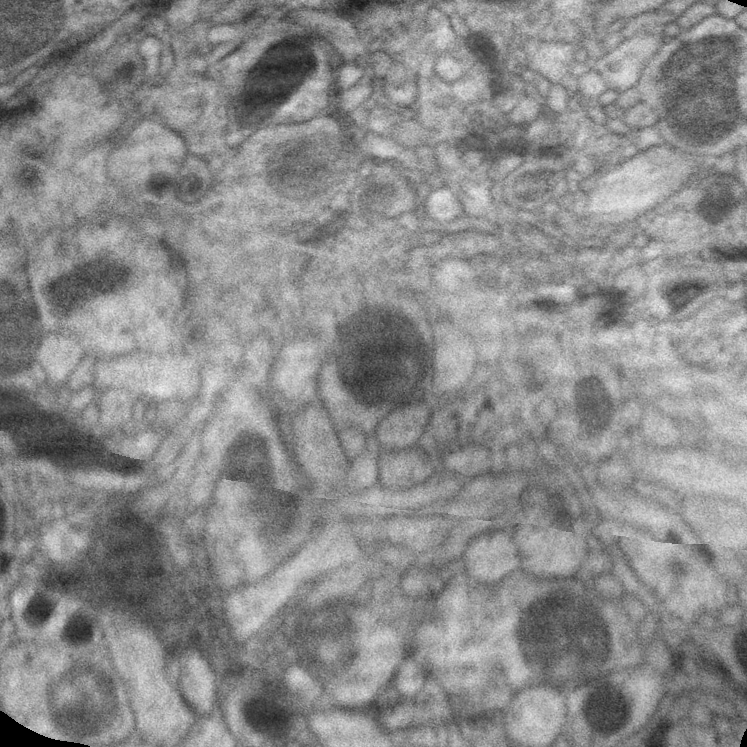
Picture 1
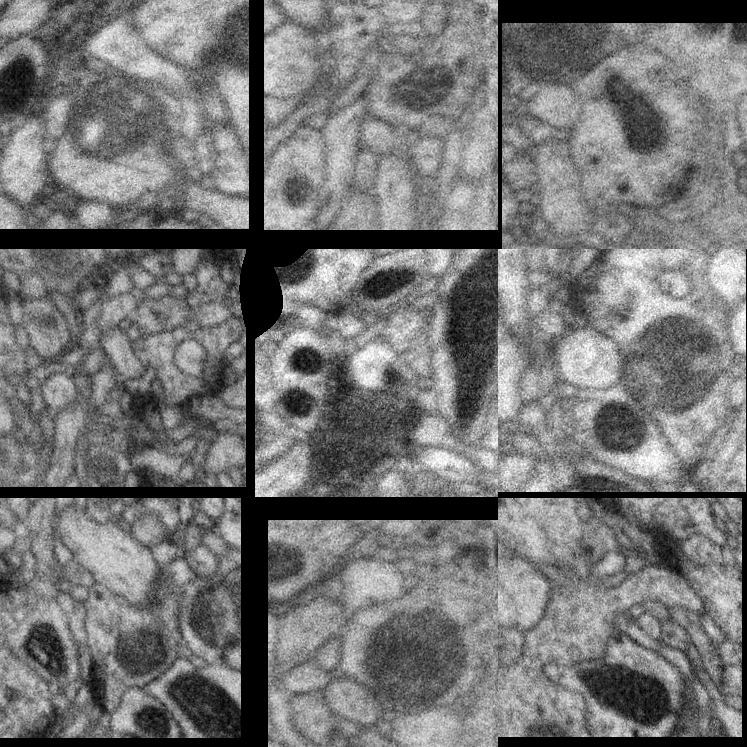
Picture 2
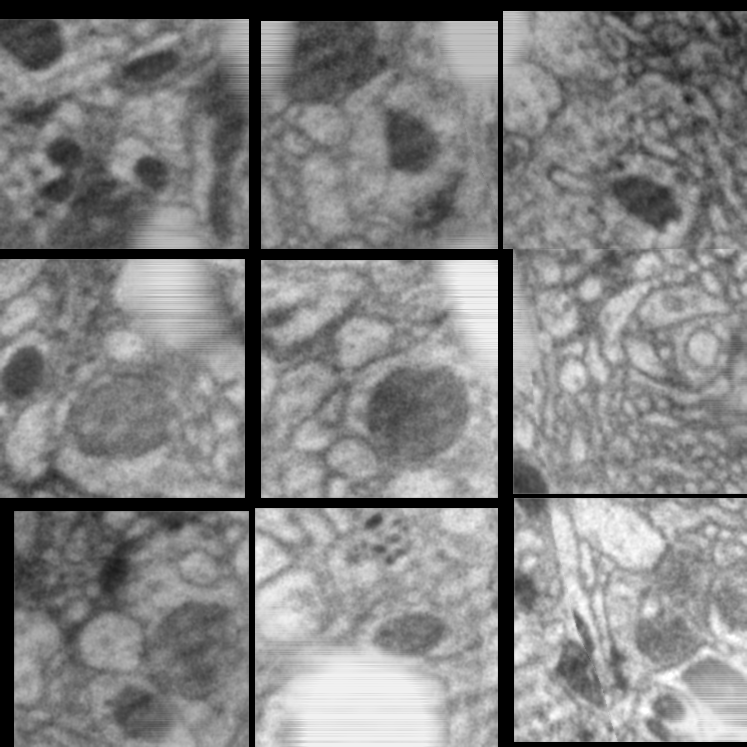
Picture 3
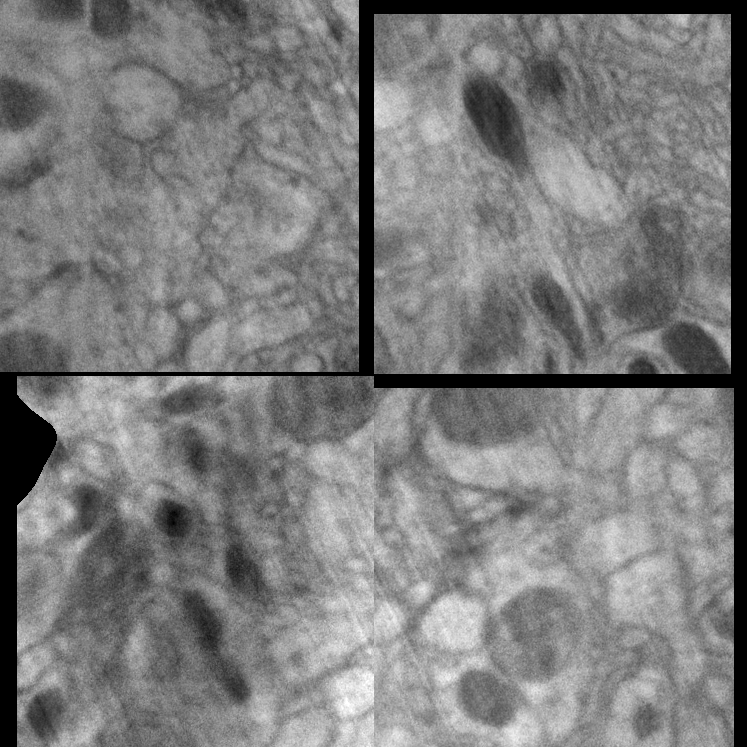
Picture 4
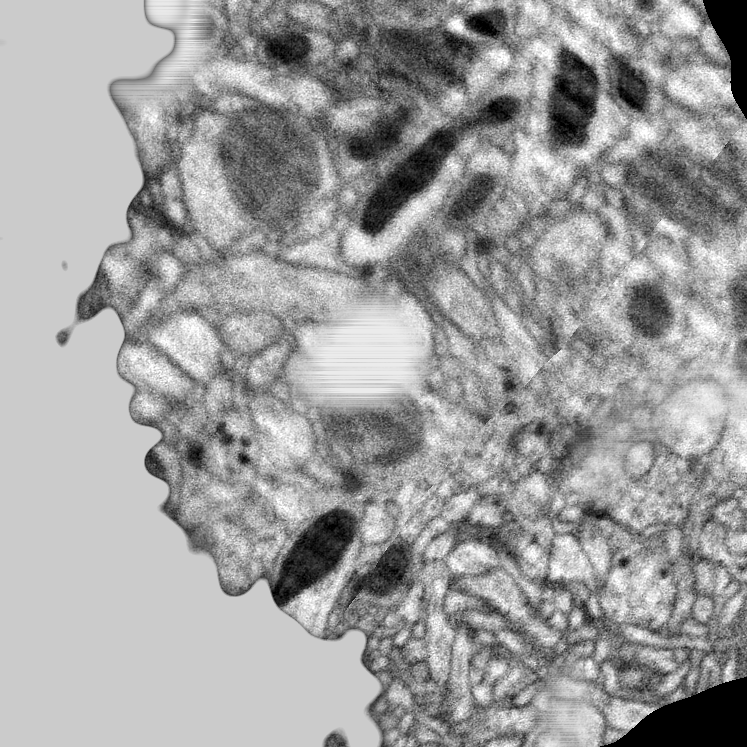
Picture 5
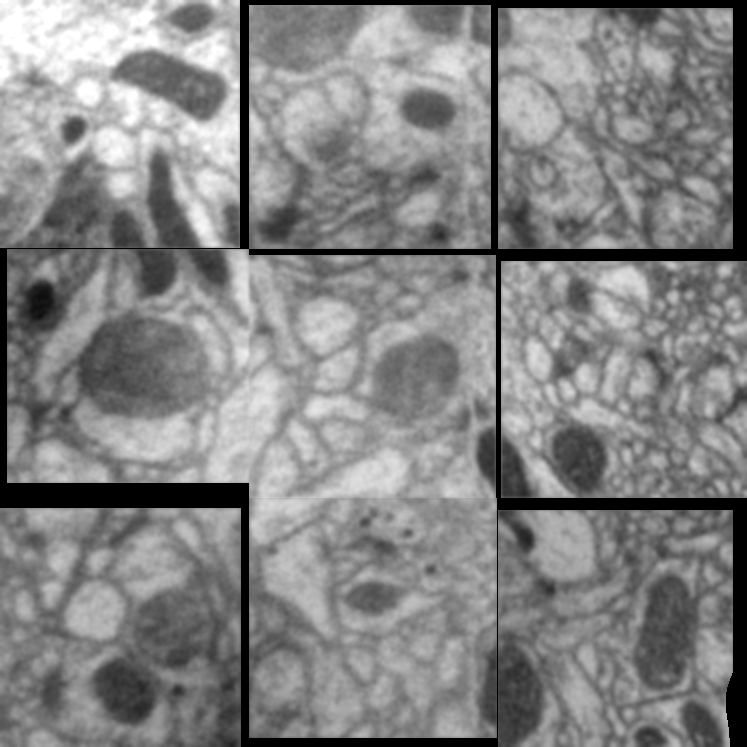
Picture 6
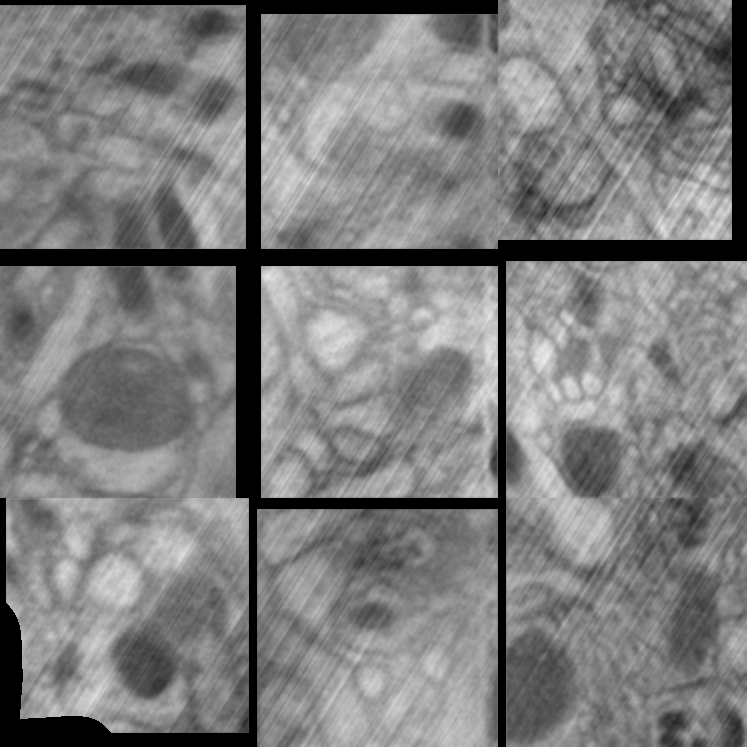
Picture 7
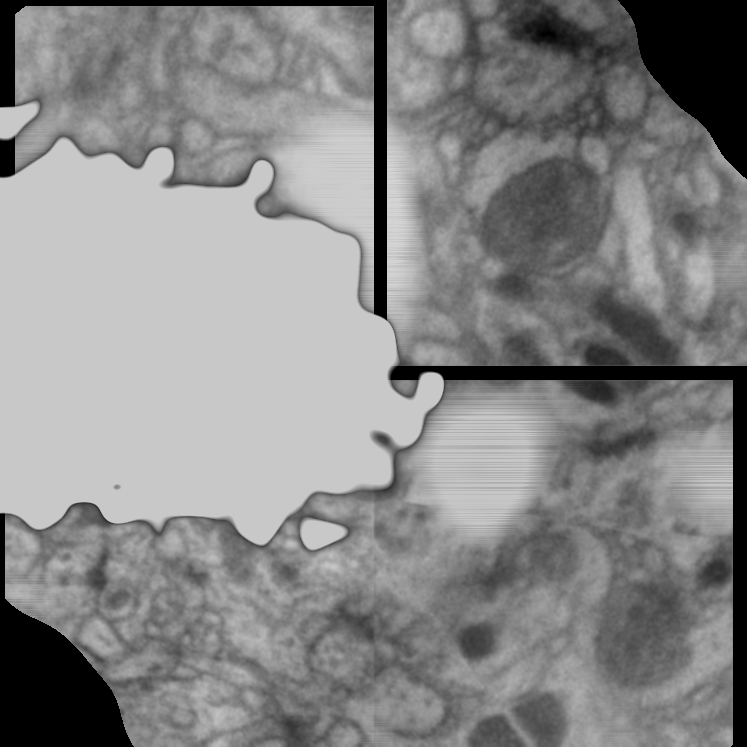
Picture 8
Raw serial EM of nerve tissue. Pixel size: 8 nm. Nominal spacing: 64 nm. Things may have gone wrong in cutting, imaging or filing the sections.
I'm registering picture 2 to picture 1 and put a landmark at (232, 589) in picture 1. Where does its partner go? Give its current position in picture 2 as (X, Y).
(124, 20)

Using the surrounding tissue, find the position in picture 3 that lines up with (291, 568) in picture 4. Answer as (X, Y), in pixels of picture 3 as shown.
(290, 231)

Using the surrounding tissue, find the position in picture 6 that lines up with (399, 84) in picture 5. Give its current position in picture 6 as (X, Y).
(95, 235)

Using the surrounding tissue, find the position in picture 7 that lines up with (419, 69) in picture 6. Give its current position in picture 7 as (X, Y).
(437, 79)

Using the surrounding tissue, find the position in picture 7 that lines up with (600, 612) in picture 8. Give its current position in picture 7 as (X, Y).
(349, 70)

